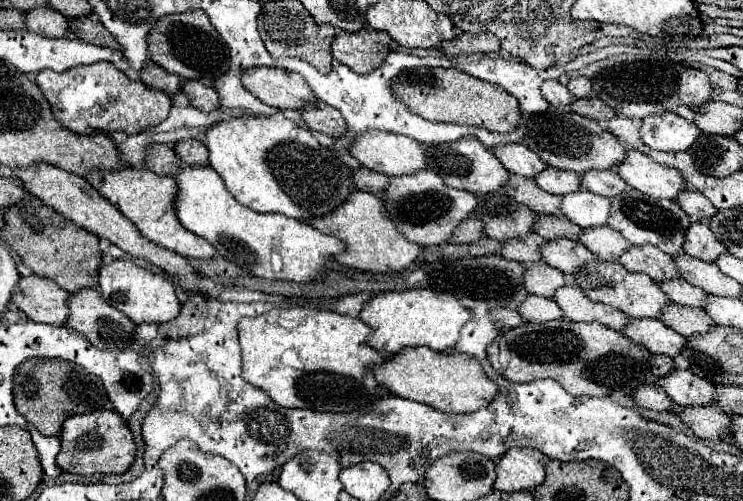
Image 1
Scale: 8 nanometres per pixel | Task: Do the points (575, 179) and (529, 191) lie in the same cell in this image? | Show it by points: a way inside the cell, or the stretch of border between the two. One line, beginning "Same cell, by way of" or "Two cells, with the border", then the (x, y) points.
Two cells, with the border (535, 179), (535, 182), (543, 190), (545, 190), (545, 192), (550, 192), (551, 194), (561, 197)

